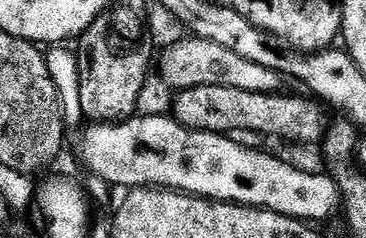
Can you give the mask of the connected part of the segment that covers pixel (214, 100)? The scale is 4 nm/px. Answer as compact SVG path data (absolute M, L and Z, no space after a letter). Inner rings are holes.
M228 83L195 85L185 91L178 91L171 104L171 116L184 127L195 131L220 132L224 134L239 134L235 132L262 132L265 136L283 136L287 140L298 140L301 144L315 145L322 139L321 126L322 105L316 99L304 100L301 96L279 96L280 94L262 94L245 92L243 89L231 88Z

